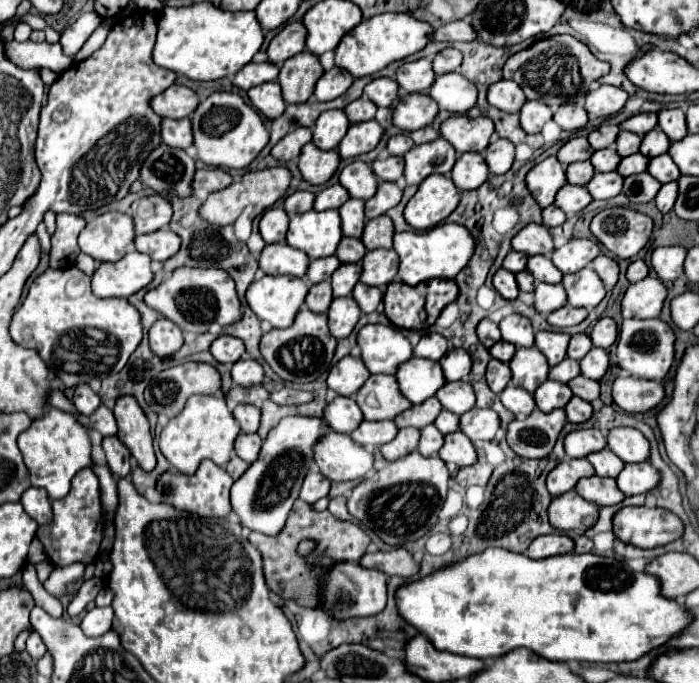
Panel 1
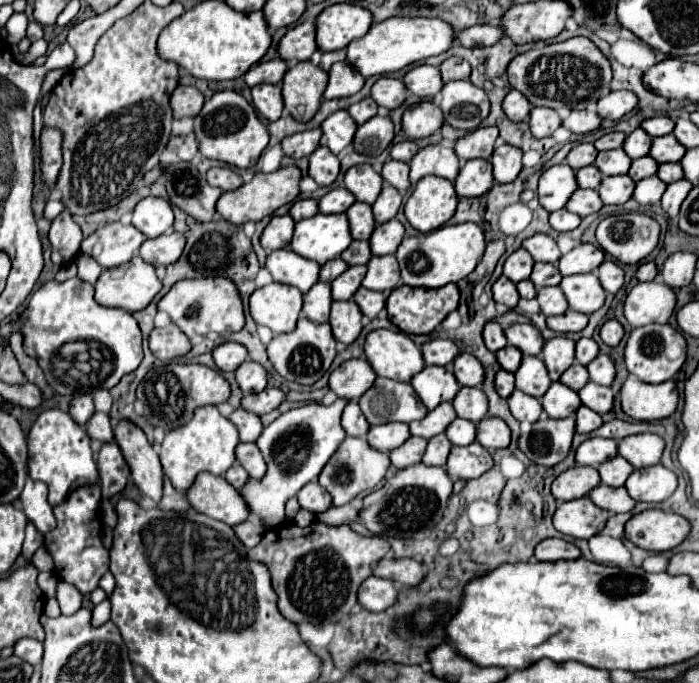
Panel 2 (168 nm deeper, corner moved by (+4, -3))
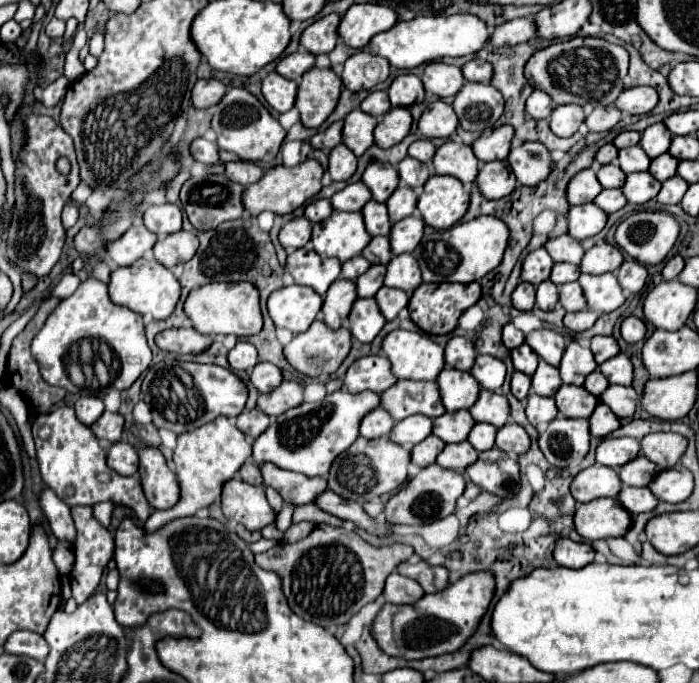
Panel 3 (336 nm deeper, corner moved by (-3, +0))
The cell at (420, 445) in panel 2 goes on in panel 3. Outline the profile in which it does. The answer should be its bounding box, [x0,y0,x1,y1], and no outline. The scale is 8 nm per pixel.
[411,435,445,467]

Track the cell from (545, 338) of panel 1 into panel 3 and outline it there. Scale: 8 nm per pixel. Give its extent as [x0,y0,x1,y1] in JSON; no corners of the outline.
[559,341,597,385]

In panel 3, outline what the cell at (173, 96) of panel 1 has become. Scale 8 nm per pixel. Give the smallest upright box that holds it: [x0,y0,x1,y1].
[191,79,227,109]

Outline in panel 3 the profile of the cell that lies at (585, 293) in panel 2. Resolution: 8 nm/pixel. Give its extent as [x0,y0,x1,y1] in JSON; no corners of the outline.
[579,273,625,313]

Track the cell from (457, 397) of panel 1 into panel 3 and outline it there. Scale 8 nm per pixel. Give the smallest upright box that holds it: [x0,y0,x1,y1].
[471,389,509,429]

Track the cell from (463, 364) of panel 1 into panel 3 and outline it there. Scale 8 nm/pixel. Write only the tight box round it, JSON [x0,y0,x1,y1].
[471,355,505,391]

